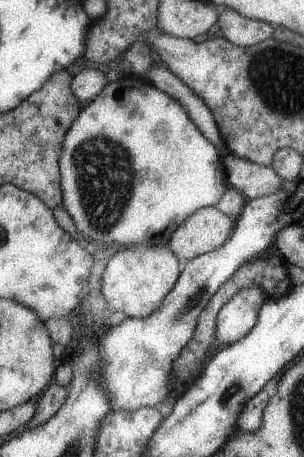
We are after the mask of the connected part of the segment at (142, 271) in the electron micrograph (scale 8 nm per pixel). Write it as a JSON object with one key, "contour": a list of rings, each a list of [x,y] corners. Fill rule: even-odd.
{"contour":[[[130,246],[124,251],[114,253],[102,273],[101,294],[106,311],[115,318],[149,316],[172,289],[181,265],[166,246]]]}

